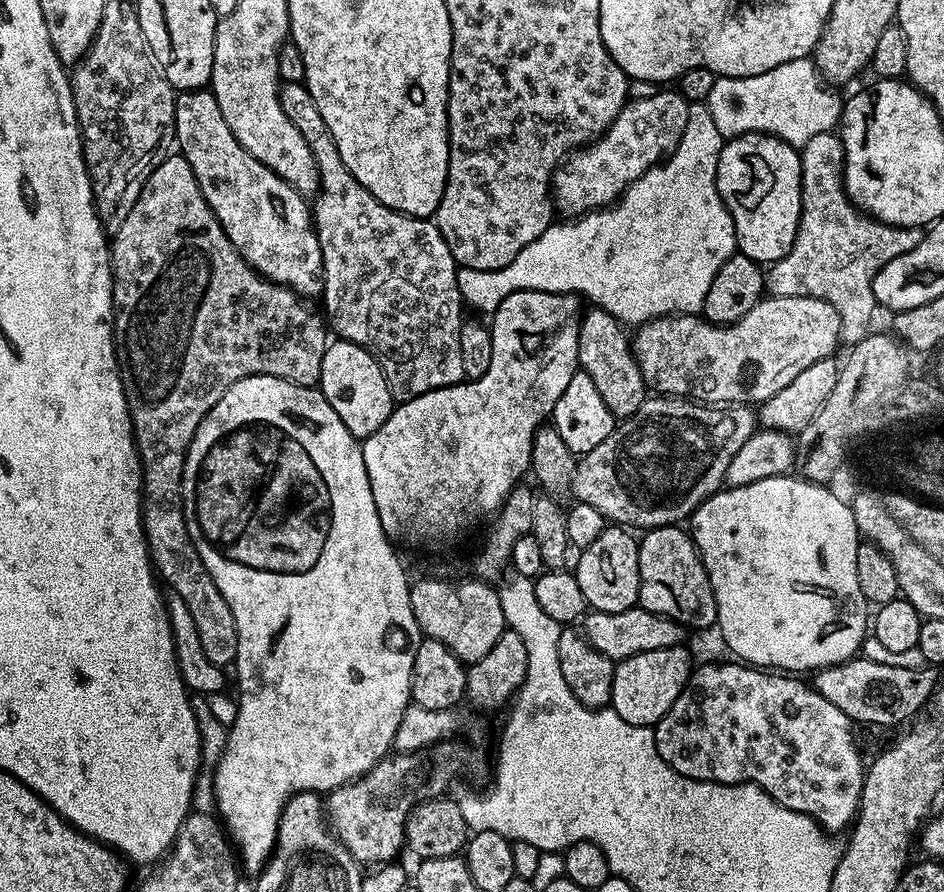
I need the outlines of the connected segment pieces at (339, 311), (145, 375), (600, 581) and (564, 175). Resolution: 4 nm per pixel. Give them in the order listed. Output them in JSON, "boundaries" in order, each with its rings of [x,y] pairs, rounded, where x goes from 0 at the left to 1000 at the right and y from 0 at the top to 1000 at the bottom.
{"boundaries":[[[[298,93],[297,113],[303,132],[307,132],[316,150],[324,155],[324,164],[328,164],[328,173],[333,173],[333,184],[339,193],[339,214],[333,221],[328,247],[341,276],[341,350],[351,371],[361,381],[383,388],[397,401],[415,438],[416,450],[438,448],[461,435],[488,429],[493,425],[486,388],[489,337],[483,315],[485,297],[477,285],[477,276],[472,276],[472,267],[458,253],[453,260],[453,278],[435,278],[432,274],[441,269],[436,260],[429,262],[429,270],[424,269],[419,257],[422,239],[400,226],[400,222],[367,191],[367,182],[362,182],[362,173],[358,173],[358,164],[354,164],[354,155],[350,146],[345,146],[345,137],[341,137],[341,128],[337,128],[337,119],[333,119],[333,110],[328,110],[325,99],[321,94]]],[[[180,173],[155,200],[155,209],[150,209],[150,217],[146,217],[146,226],[133,240],[133,249],[129,249],[127,257],[121,261],[117,269],[119,284],[119,348],[121,351],[121,376],[123,379],[123,404],[127,408],[127,423],[131,429],[131,441],[136,452],[136,463],[140,470],[140,485],[144,489],[144,503],[148,510],[148,522],[153,526],[153,549],[150,553],[150,568],[153,571],[153,602],[157,605],[157,621],[161,624],[161,631],[168,649],[173,651],[181,663],[190,666],[193,675],[197,675],[206,697],[210,701],[210,716],[214,719],[214,729],[218,729],[218,738],[222,742],[234,747],[242,747],[249,741],[252,733],[252,702],[248,697],[248,688],[244,688],[244,679],[239,679],[239,670],[235,670],[235,661],[227,657],[227,648],[218,639],[206,608],[201,603],[201,594],[197,590],[197,576],[195,575],[195,559],[193,558],[193,536],[195,535],[195,515],[203,499],[206,487],[218,469],[218,464],[252,428],[262,422],[289,422],[306,426],[313,430],[319,430],[325,435],[338,432],[341,419],[341,401],[345,397],[350,385],[350,372],[345,367],[345,359],[338,349],[325,345],[323,337],[316,328],[304,323],[302,318],[290,318],[287,314],[270,305],[262,294],[252,285],[250,277],[239,267],[231,244],[222,235],[210,204],[206,200],[206,191],[201,191],[201,182],[190,173]]],[[[661,590],[641,591],[633,604],[613,620],[614,629],[608,633],[608,640],[617,660],[617,670],[621,670],[626,685],[655,688],[675,680],[678,670],[677,620],[675,602]]],[[[699,101],[692,109],[666,111],[635,157],[599,174],[585,196],[585,223],[590,239],[613,244],[620,238],[643,233],[684,191],[700,183],[715,169],[728,139],[731,113],[718,101]]]]}

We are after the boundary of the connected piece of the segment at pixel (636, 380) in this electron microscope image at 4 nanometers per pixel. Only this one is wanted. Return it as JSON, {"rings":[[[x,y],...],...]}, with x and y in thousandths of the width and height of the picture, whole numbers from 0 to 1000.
{"rings":[[[627,343],[624,346],[615,353],[612,370],[610,406],[613,416],[620,417],[625,428],[629,428],[633,442],[638,442],[638,451],[642,451],[642,460],[646,460],[648,466],[667,467],[689,444],[689,436],[669,395],[669,381],[666,373],[665,377],[661,373],[664,372],[662,364],[651,359],[641,345]]]}

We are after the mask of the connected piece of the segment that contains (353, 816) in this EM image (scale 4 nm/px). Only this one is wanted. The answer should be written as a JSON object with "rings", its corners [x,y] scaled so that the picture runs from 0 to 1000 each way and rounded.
{"rings":[[[433,844],[412,845],[392,862],[387,870],[355,883],[345,892],[345,914],[360,942],[371,953],[375,963],[386,971],[401,971],[415,966],[429,950],[428,928],[442,893],[419,892],[419,852],[428,857],[434,852]]]}

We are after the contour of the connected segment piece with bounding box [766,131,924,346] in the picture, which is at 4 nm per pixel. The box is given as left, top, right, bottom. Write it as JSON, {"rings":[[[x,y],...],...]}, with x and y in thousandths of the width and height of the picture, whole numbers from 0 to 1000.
{"rings":[[[885,147],[858,155],[858,159],[854,159],[854,164],[846,167],[846,173],[850,235],[845,262],[841,262],[841,271],[834,285],[813,302],[811,323],[819,332],[853,332],[879,339],[879,343],[888,348],[891,382],[901,388],[921,376],[925,367],[924,349],[929,349],[930,342],[924,328],[924,317],[930,303],[934,303],[939,294],[951,289],[951,285],[968,280],[968,276],[977,271],[979,260],[974,256],[952,256],[946,251],[936,251],[904,229],[898,220],[898,212],[894,210],[894,159]]]}

